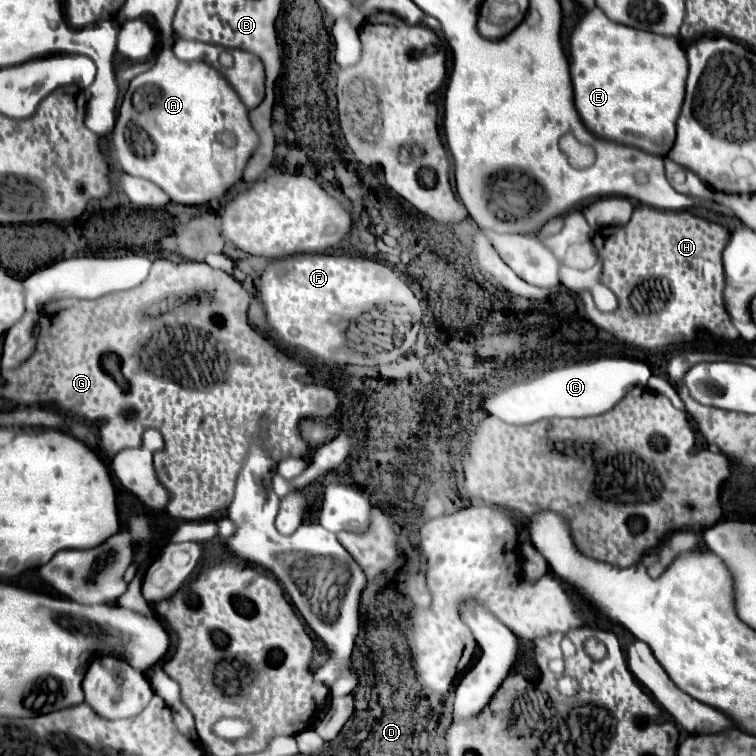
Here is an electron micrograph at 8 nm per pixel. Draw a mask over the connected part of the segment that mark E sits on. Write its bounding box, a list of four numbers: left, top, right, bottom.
[570,6,688,156]

